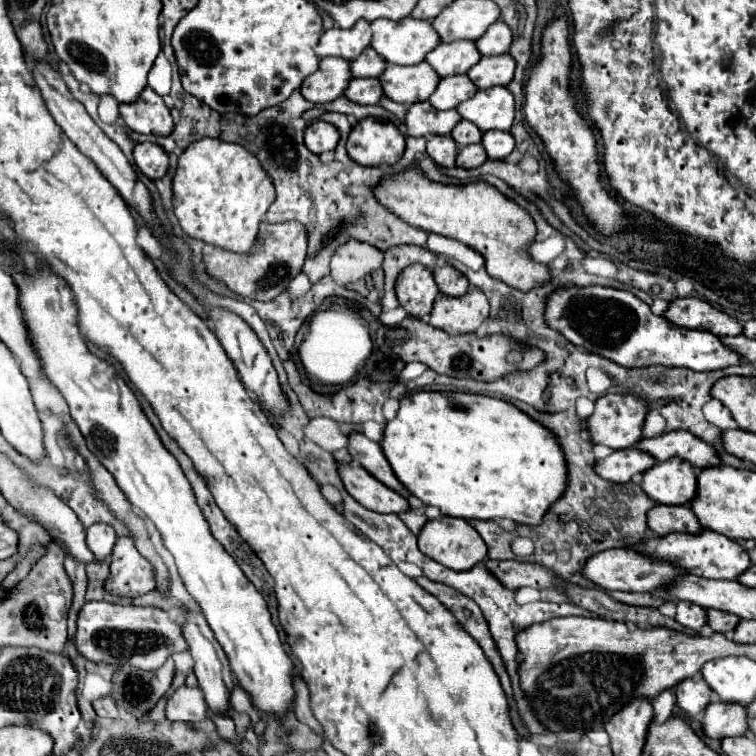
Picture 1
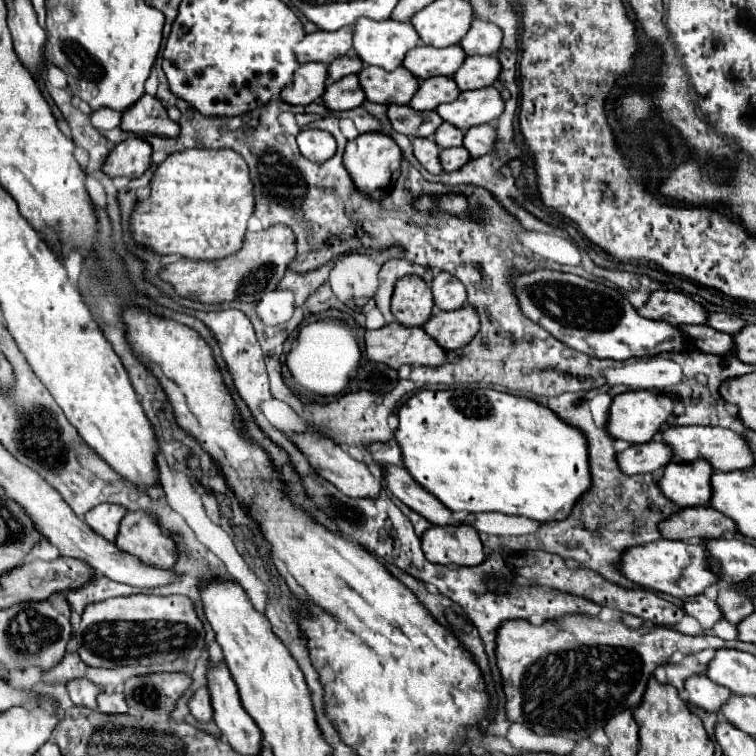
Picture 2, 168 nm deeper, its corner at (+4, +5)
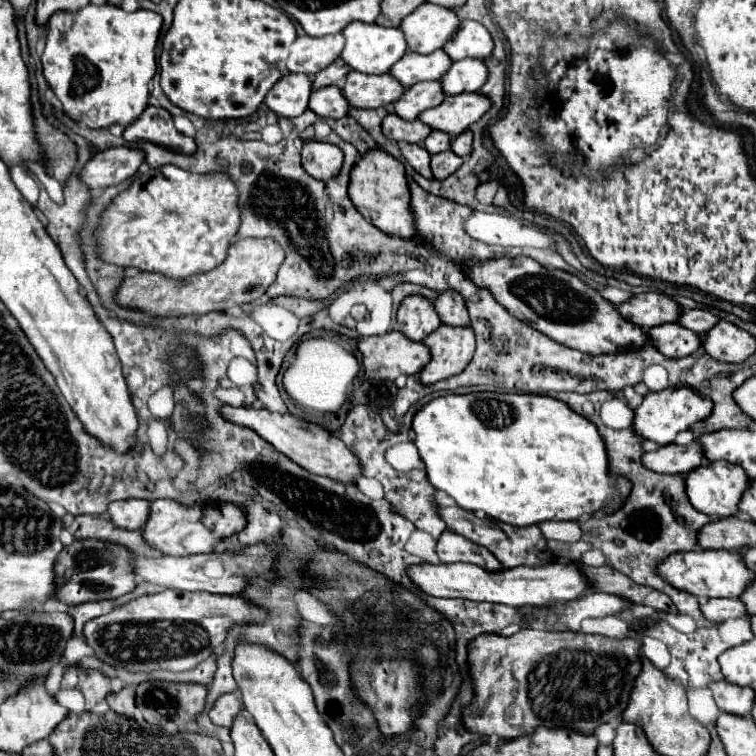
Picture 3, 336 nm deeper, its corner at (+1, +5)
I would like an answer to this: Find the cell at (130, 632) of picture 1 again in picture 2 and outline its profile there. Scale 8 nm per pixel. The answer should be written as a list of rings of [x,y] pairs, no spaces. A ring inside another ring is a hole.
[[[128,595],[88,605],[80,629],[74,633],[78,655],[90,667],[138,667],[172,663],[192,649],[204,649],[206,631],[196,615],[192,599],[184,595]]]

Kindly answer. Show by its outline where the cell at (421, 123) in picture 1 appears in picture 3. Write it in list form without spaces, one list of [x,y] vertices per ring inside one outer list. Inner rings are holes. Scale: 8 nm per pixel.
[[[389,113],[389,115],[383,119],[383,131],[385,131],[385,135],[387,135],[389,139],[395,139],[395,141],[421,143],[421,141],[431,133],[431,127],[425,125],[421,119],[405,121],[405,119],[401,119],[399,115]]]

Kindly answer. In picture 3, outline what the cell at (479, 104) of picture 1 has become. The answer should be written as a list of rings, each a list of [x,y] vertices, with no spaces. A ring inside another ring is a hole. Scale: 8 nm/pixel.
[[[461,93],[449,95],[439,107],[423,111],[419,115],[421,121],[429,123],[429,127],[449,133],[451,137],[461,135],[461,131],[469,129],[491,109],[491,101],[483,93]]]

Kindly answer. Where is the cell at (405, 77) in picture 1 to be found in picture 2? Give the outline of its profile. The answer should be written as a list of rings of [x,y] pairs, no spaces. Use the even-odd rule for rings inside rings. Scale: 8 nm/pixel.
[[[364,67],[358,73],[358,81],[368,101],[386,105],[406,105],[418,89],[418,79],[404,67],[398,67],[398,71]]]

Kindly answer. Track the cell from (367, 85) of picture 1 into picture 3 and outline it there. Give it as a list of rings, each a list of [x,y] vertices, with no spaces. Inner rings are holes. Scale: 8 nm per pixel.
[[[329,85],[329,87],[321,87],[319,91],[317,89],[313,91],[309,109],[315,111],[319,117],[341,119],[347,117],[349,113],[349,101],[343,95],[343,89],[339,85]]]

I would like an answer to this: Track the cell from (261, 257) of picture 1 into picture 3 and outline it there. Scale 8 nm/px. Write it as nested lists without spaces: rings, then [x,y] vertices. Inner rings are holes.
[[[239,239],[229,247],[229,257],[221,263],[221,267],[189,279],[171,279],[149,271],[127,271],[123,285],[117,291],[117,301],[153,315],[203,315],[209,311],[225,311],[233,305],[245,305],[261,299],[269,285],[277,279],[283,259],[285,251],[275,239]]]

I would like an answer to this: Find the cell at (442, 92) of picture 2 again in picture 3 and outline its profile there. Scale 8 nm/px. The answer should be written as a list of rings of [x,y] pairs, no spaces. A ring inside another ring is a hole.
[[[421,81],[405,91],[405,95],[395,103],[395,113],[407,121],[417,119],[425,109],[443,103],[447,93],[439,81]]]

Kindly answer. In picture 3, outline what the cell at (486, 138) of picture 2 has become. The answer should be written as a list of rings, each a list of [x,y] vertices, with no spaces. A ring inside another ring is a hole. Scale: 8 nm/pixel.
[[[463,131],[459,137],[453,139],[453,151],[461,157],[471,155],[473,151],[473,133],[471,131]]]

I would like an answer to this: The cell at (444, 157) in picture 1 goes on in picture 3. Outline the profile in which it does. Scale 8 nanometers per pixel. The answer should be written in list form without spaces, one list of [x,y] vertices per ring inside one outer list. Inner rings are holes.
[[[401,143],[401,153],[403,157],[427,179],[433,179],[433,171],[431,171],[431,155],[429,151],[425,151],[425,147],[415,145],[415,143]]]

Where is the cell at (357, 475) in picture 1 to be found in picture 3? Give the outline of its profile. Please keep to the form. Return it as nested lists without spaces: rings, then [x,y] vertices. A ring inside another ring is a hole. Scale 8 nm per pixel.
[[[223,407],[221,413],[237,425],[245,425],[245,427],[257,431],[265,441],[269,441],[283,455],[287,455],[289,459],[293,459],[297,465],[305,467],[313,475],[323,475],[323,477],[329,477],[343,485],[351,485],[363,475],[361,463],[347,449],[347,445],[317,423],[297,419],[293,415],[281,415],[281,413],[271,413],[271,411],[263,411],[263,409],[251,409],[251,407]]]

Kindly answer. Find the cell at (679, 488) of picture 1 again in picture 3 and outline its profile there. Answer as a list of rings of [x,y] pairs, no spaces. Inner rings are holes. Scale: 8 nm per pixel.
[[[715,461],[715,463],[699,465],[697,469],[689,471],[685,477],[685,491],[687,491],[691,505],[697,511],[709,515],[711,519],[735,515],[737,503],[739,503],[743,491],[747,489],[747,485],[749,485],[749,477],[745,475],[745,471],[741,471],[741,467],[727,463],[727,461]]]

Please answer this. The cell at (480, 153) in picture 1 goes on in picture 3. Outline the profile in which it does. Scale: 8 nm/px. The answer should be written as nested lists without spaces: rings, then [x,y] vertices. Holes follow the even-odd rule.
[[[443,151],[431,157],[431,167],[433,167],[433,175],[435,179],[443,181],[447,179],[451,173],[455,173],[461,167],[463,159],[459,155],[455,155],[453,151]]]

